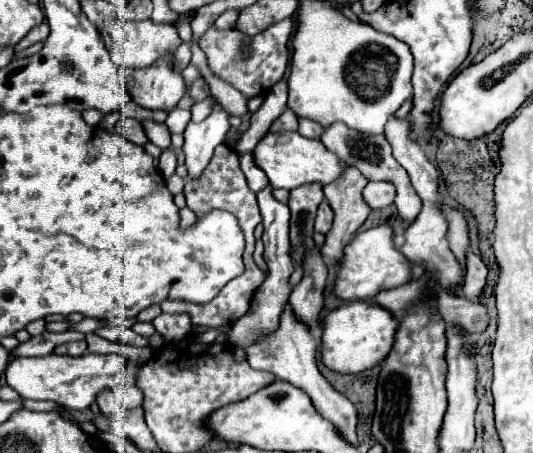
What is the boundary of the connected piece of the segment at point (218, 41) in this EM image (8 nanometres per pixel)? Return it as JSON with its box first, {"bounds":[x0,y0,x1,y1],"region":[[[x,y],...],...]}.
{"bounds":[200,19,292,99],"region":[[[284,19],[258,35],[246,35],[238,29],[216,29],[212,25],[210,31],[200,37],[200,47],[206,53],[210,71],[250,99],[268,91],[284,77],[288,65],[288,39],[292,35],[292,29],[292,19]]]}

